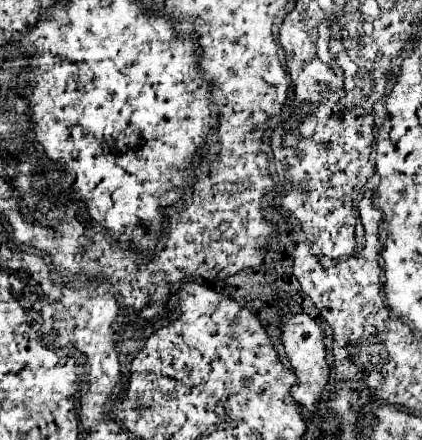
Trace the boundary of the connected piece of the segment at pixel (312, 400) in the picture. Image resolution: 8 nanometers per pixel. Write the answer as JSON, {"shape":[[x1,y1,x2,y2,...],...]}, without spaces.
{"shape":[[286,311,280,315,280,331,282,331,282,345,284,345,288,365,296,375,296,383,290,389,290,393,296,403,304,405,308,411,314,411,320,391,328,383,328,363,326,363,326,351,322,343,322,329,310,315]]}

